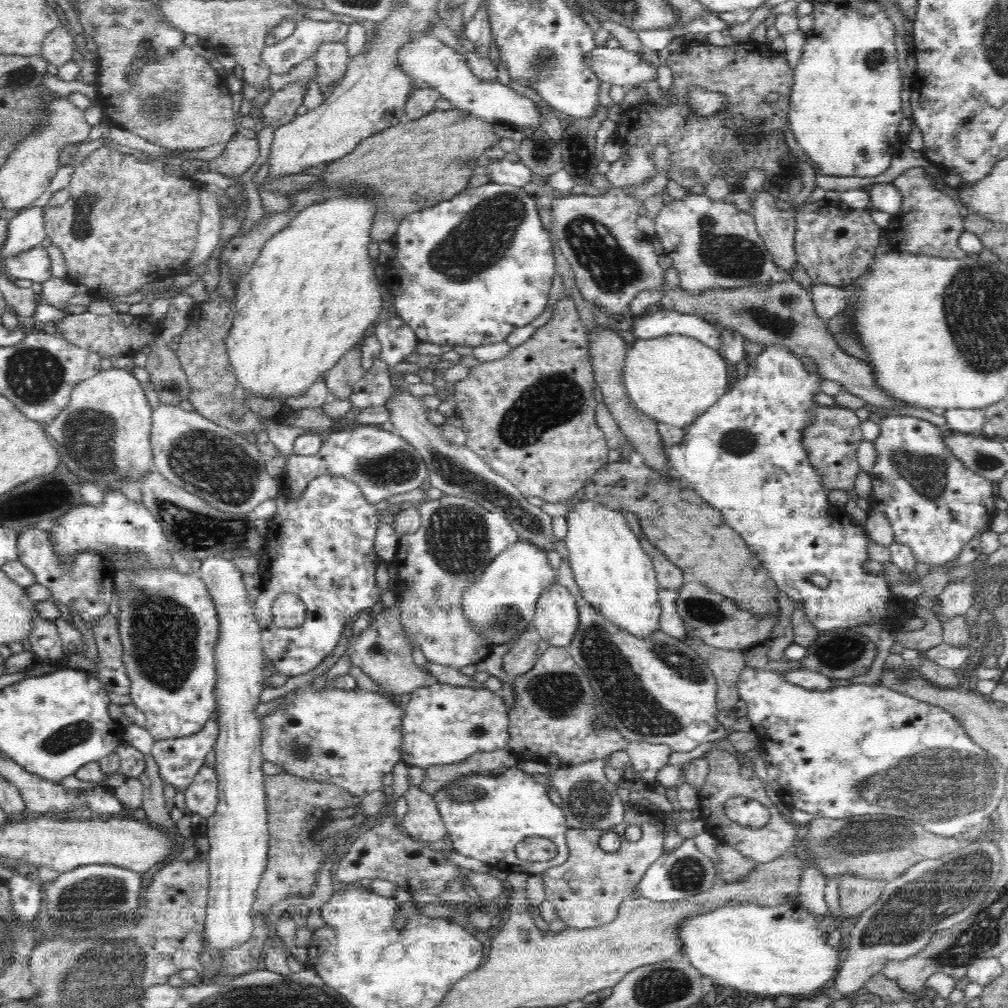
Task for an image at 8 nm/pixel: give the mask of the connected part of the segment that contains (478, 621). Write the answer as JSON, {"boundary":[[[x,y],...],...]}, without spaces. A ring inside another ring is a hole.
{"boundary":[[[519,540],[498,554],[478,581],[464,592],[462,611],[468,623],[472,623],[489,644],[506,643],[533,626],[536,603],[549,587],[557,583],[555,569],[546,554],[544,549]]]}

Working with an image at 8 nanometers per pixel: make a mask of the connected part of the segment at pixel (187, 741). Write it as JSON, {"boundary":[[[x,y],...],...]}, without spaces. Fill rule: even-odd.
{"boundary":[[[209,720],[196,734],[155,741],[150,756],[154,757],[166,784],[172,784],[177,791],[188,788],[204,765],[206,754],[213,749],[219,732],[218,723]]]}

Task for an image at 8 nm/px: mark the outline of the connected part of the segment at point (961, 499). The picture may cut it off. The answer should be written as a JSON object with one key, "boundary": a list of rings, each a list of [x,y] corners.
{"boundary":[[[887,415],[877,422],[880,433],[873,444],[878,458],[869,474],[874,490],[872,496],[867,498],[872,510],[890,520],[894,530],[893,542],[909,546],[917,562],[927,564],[932,569],[958,558],[962,548],[980,536],[984,527],[989,527],[998,514],[992,482],[975,474],[955,458],[945,444],[944,434],[947,431],[932,422],[907,415]]]}

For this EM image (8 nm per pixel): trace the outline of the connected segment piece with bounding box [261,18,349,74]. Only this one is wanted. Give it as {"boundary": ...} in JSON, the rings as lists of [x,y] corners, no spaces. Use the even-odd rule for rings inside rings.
{"boundary":[[[310,18],[296,22],[293,34],[274,46],[265,46],[261,59],[274,74],[286,74],[300,62],[313,57],[324,42],[347,42],[349,25],[332,21],[316,21]]]}

